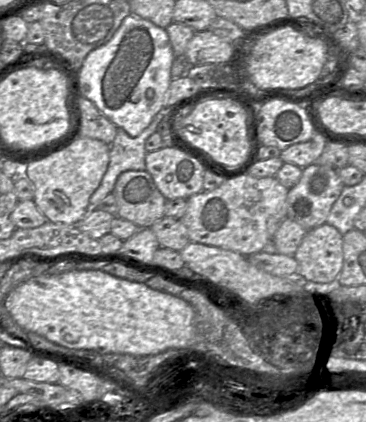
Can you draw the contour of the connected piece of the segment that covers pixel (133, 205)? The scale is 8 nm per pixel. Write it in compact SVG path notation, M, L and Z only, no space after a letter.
M147 170L121 173L112 193L118 205L117 216L139 228L150 228L165 217L167 199L158 190Z

